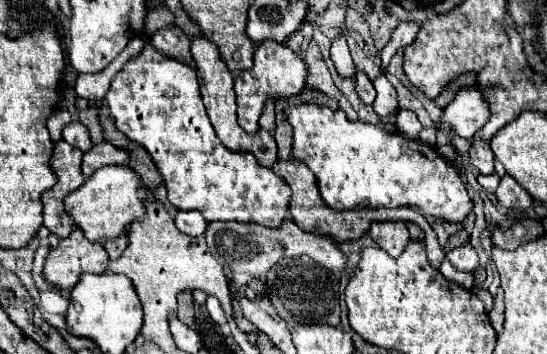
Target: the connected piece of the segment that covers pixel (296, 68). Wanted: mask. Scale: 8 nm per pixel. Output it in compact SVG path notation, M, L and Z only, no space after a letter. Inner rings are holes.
M262 41L254 53L254 67L250 71L242 71L234 81L236 103L238 103L238 125L246 133L256 133L260 129L258 119L262 115L264 103L268 99L288 99L298 95L308 81L308 65L306 61L294 53L288 45L276 41Z

